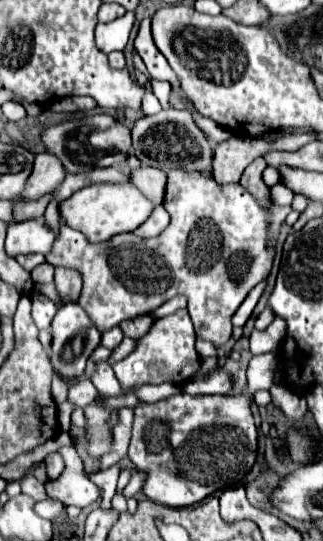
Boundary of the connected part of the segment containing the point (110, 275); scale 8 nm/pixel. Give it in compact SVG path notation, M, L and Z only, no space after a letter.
M186 170L168 172L164 208L170 212L172 220L168 228L156 238L138 238L130 232L116 234L104 242L90 242L82 232L60 222L60 234L46 254L46 262L50 262L52 266L72 266L82 272L84 288L78 302L82 304L82 308L86 308L86 312L92 316L102 332L118 326L122 320L148 314L176 294L182 294L188 298L188 312L192 316L196 336L200 340L212 342L214 346L222 346L232 336L232 314L244 302L248 292L258 282L268 278L276 254L280 226L284 224L292 208L270 204L270 208L264 210L242 184L218 184L206 172Z

